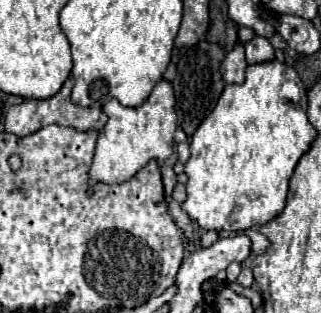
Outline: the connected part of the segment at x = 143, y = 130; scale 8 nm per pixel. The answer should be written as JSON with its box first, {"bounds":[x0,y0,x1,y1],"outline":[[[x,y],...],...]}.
{"bounds":[89,80,177,192],"outline":[[[159,80],[139,108],[121,106],[117,100],[109,100],[103,106],[103,112],[109,116],[107,124],[99,132],[95,144],[93,164],[89,168],[89,192],[93,192],[97,182],[103,184],[121,184],[133,178],[141,168],[147,166],[149,160],[167,160],[173,154],[173,132],[177,130],[177,114],[175,114],[175,94],[167,80]]]}

